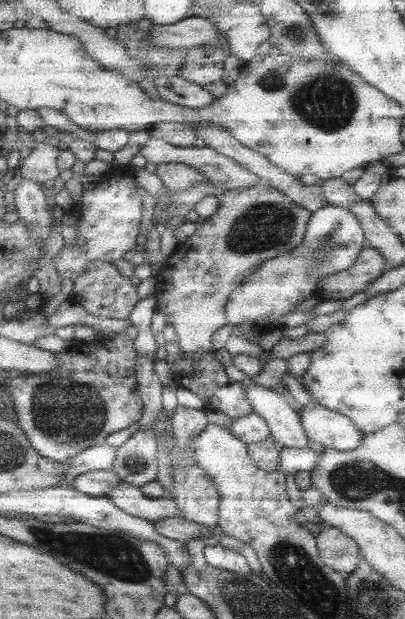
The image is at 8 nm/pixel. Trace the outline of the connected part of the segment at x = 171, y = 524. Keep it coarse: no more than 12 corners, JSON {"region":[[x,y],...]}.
{"region":[[183,517],[163,518],[157,530],[173,540],[223,535],[219,524],[206,527]]}

